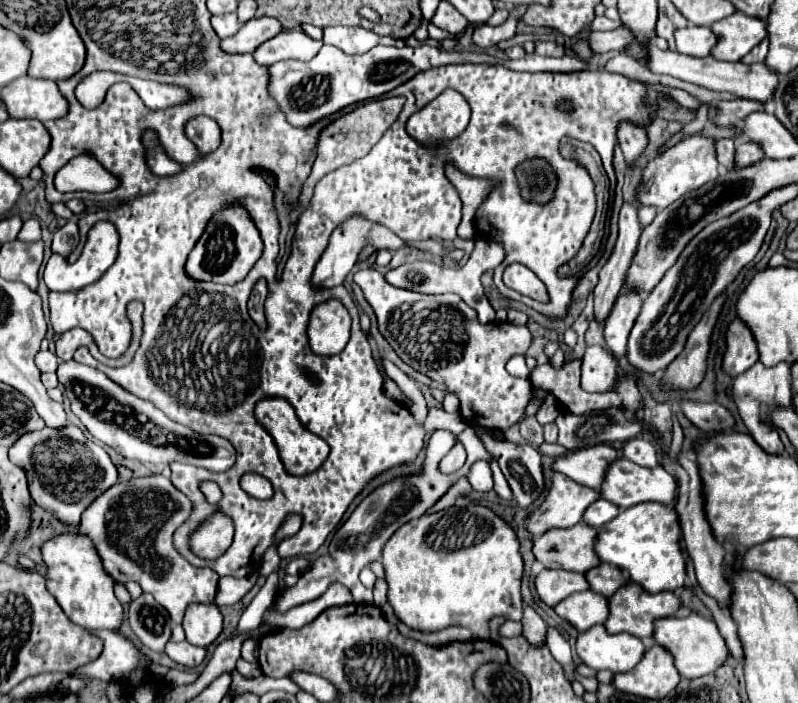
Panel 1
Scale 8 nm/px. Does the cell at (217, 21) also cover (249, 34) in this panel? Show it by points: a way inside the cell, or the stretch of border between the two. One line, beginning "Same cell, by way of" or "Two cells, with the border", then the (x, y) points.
Two cells, with the border (220, 39), (230, 38), (231, 36), (234, 36), (241, 29), (242, 25)

